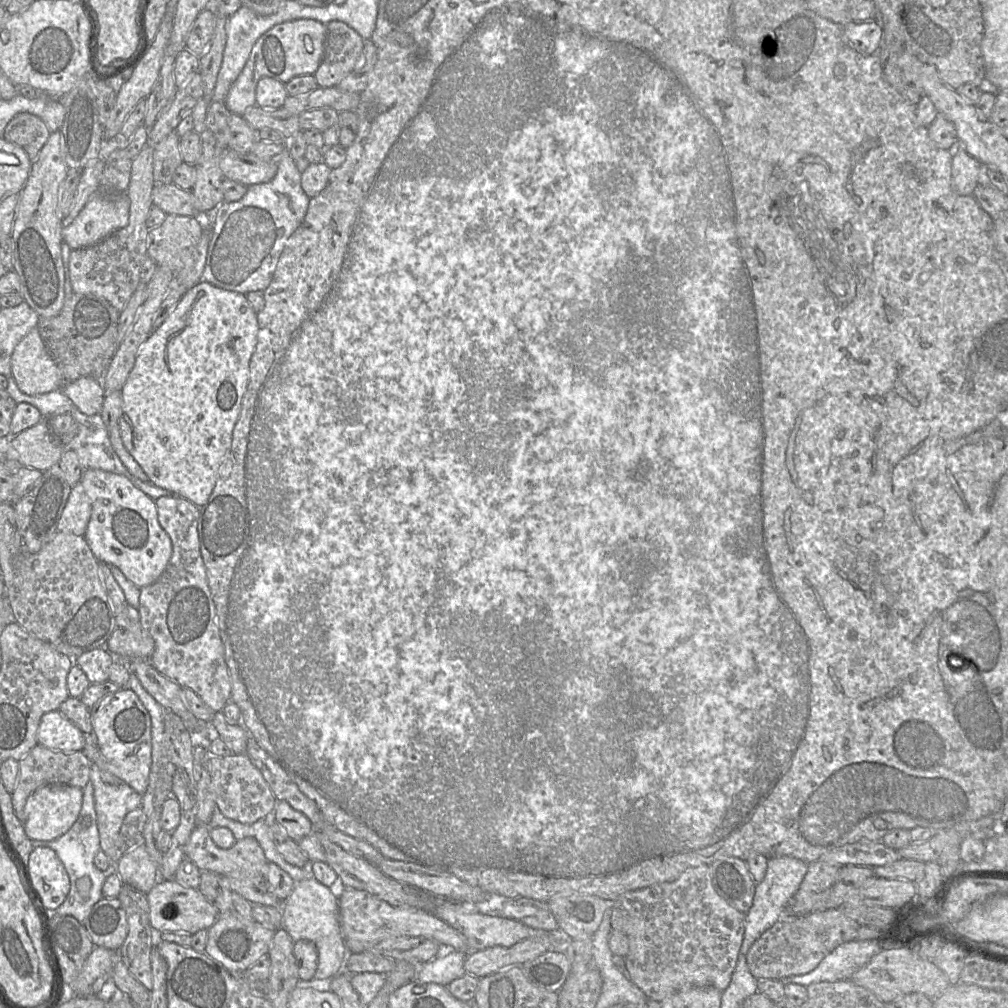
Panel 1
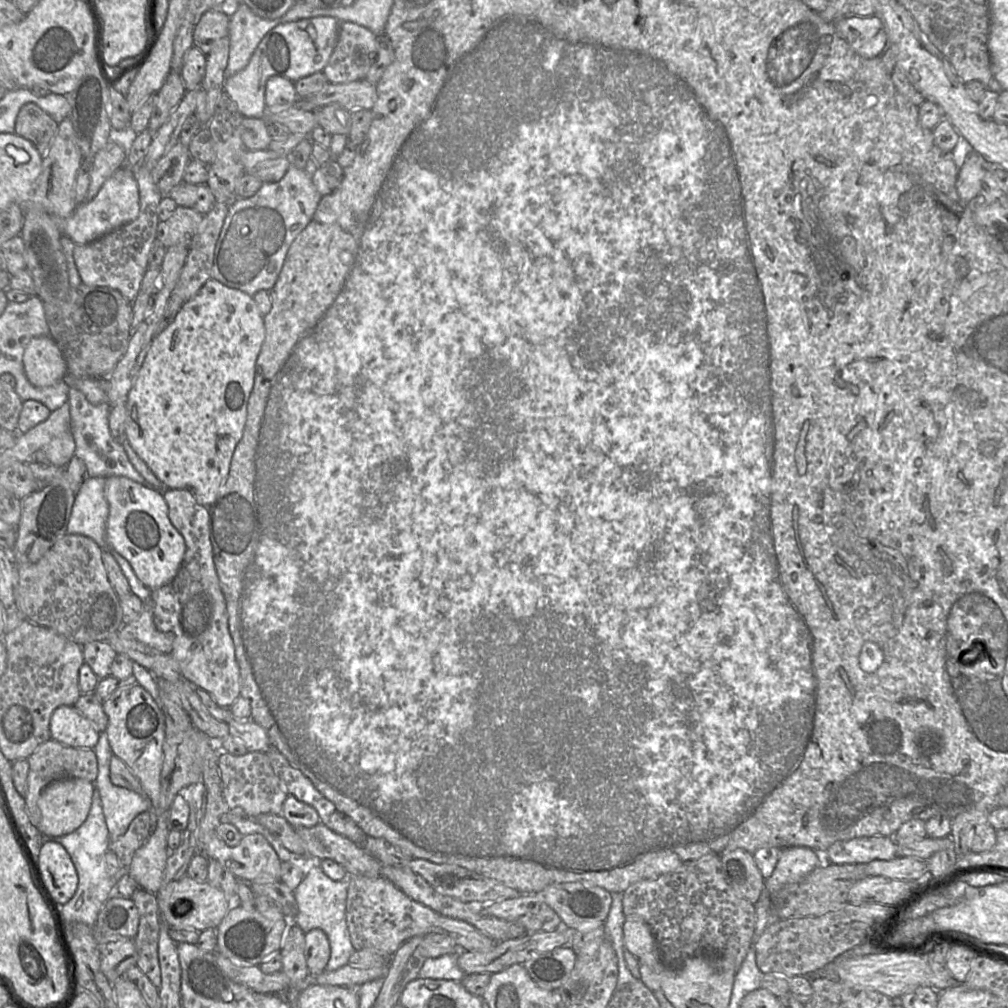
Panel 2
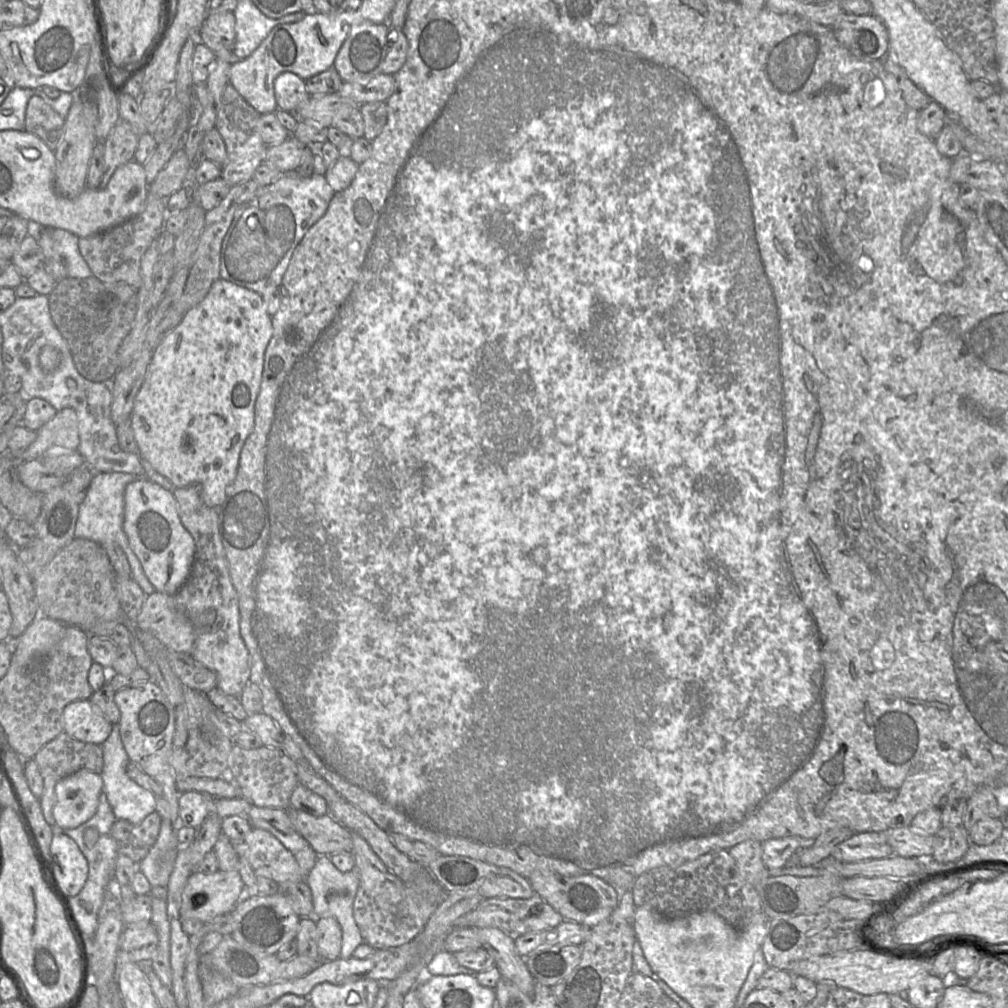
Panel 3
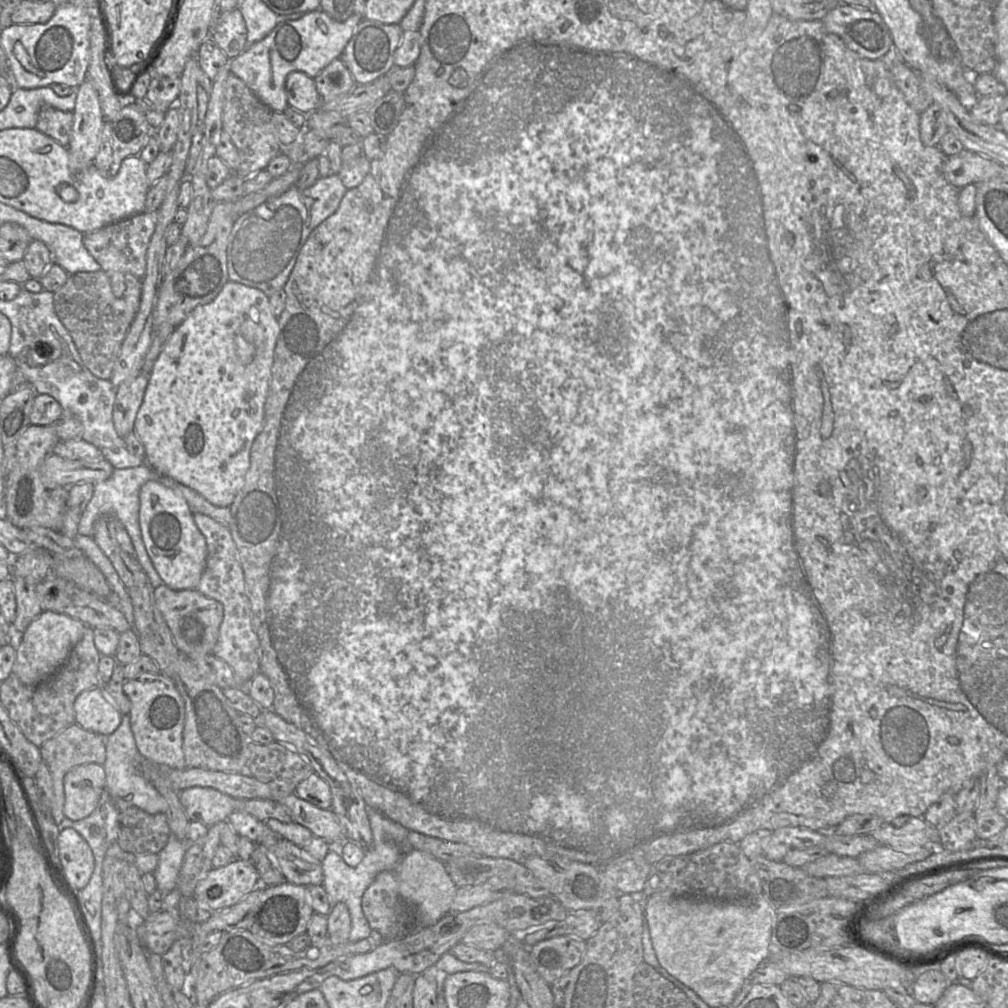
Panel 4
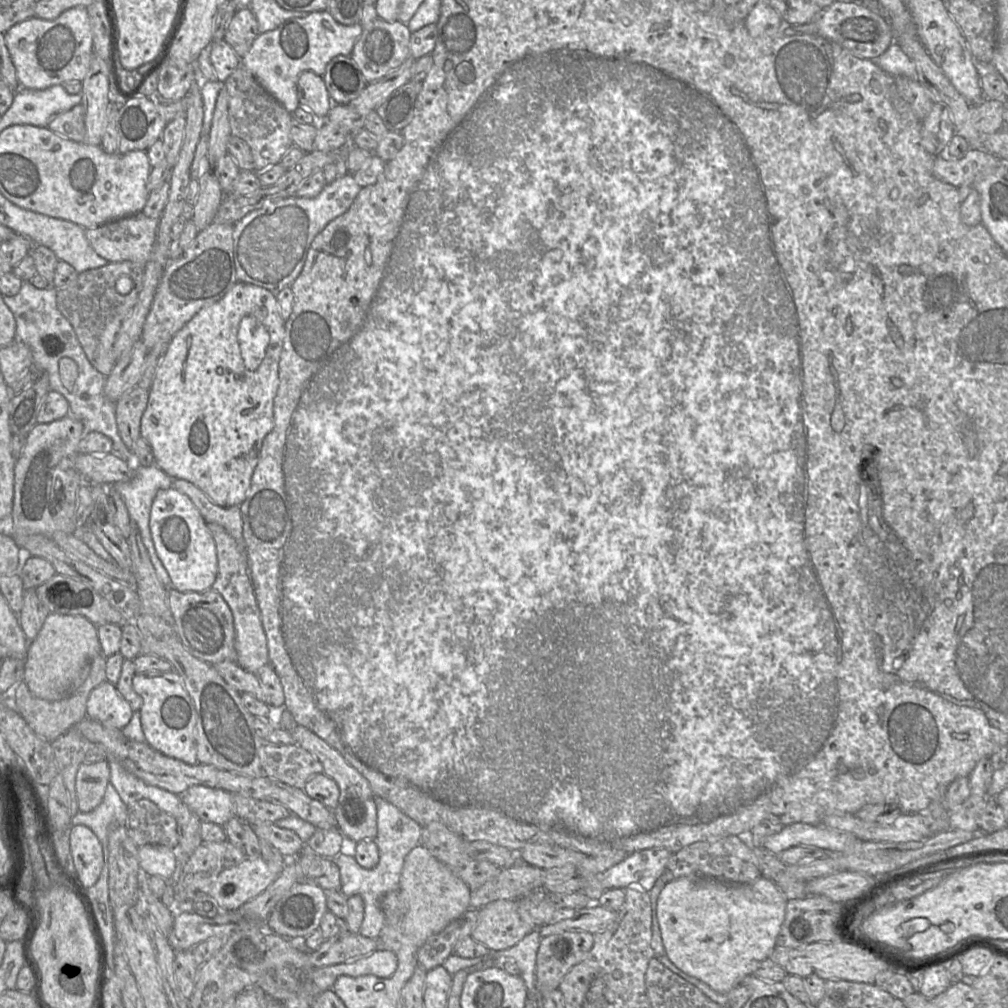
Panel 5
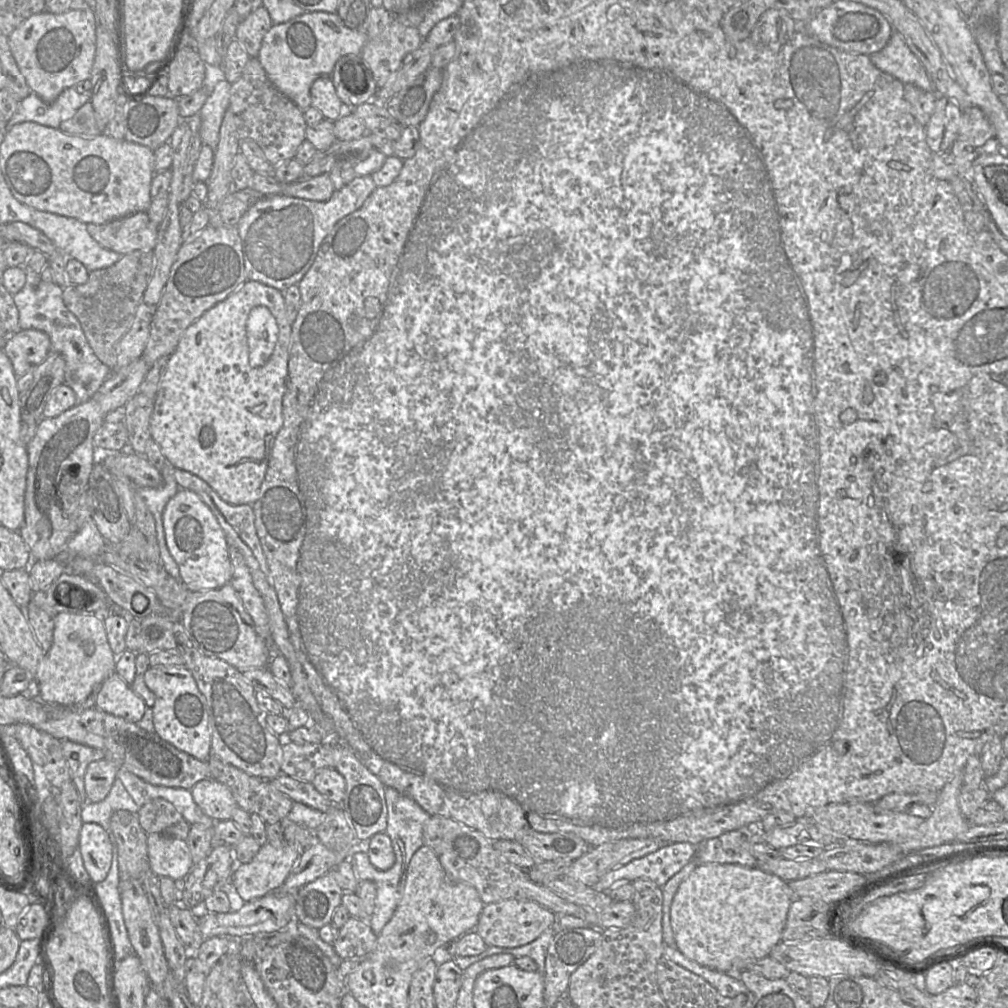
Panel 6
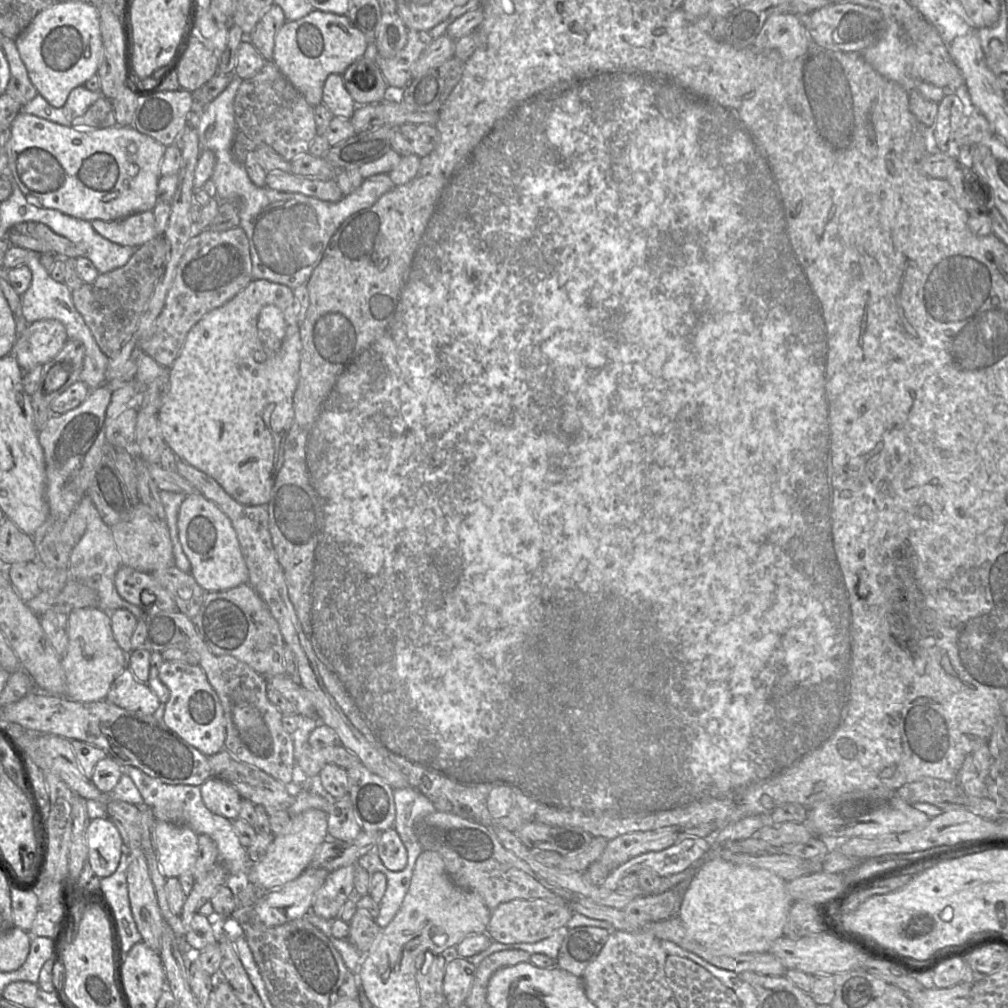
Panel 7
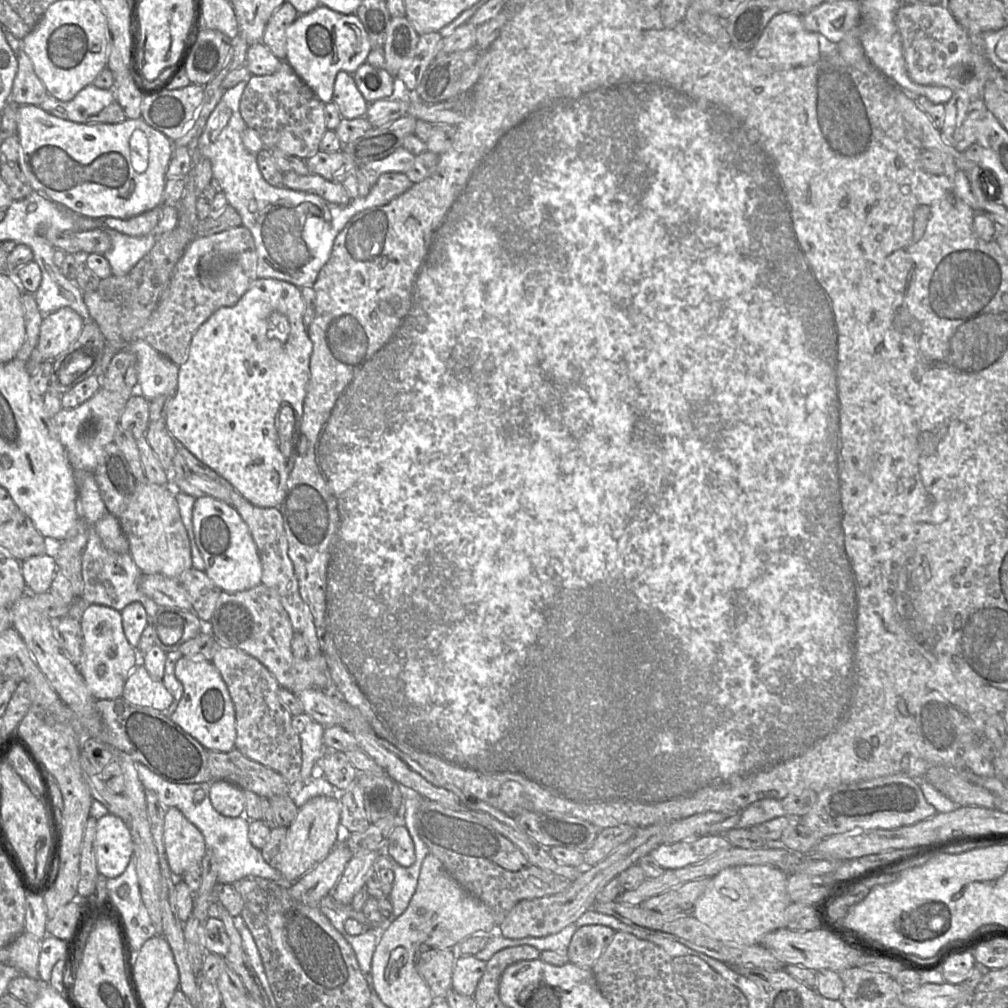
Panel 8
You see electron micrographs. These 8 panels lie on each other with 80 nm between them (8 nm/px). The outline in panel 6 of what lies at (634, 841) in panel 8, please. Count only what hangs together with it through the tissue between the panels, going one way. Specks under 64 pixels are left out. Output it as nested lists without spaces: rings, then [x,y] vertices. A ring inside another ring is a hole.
[[[510,899],[485,904],[474,931],[481,936],[487,946],[513,948],[534,941],[542,932],[554,926],[557,920],[558,915],[538,903]]]

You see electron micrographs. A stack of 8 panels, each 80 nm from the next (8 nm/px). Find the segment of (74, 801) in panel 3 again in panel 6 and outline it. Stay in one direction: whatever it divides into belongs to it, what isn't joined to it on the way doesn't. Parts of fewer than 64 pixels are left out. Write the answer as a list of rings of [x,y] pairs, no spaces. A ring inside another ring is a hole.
[[[101,759],[91,762],[85,771],[83,787],[87,802],[100,802],[109,793],[114,781],[118,767],[108,761]]]

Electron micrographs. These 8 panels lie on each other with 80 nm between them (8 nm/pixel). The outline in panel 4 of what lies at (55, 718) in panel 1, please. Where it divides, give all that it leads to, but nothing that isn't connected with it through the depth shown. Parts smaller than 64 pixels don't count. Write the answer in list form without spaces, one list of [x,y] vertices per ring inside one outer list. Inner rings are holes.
[[[103,687],[82,692],[74,702],[74,710],[76,724],[106,737],[118,728],[123,717],[107,698]]]

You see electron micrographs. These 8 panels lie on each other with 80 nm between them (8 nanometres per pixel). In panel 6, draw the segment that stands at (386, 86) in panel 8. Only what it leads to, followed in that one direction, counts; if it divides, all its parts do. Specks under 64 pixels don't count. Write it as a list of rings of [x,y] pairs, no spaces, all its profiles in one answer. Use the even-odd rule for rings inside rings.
[[[346,55],[335,64],[330,78],[346,109],[371,101],[378,85],[360,55]]]

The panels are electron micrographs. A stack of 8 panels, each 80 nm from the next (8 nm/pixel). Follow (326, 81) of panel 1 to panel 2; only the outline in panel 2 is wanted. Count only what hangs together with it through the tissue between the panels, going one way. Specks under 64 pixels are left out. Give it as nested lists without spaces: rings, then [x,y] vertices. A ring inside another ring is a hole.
[[[341,22],[336,46],[322,72],[331,84],[362,80],[378,55],[380,38],[352,22]]]

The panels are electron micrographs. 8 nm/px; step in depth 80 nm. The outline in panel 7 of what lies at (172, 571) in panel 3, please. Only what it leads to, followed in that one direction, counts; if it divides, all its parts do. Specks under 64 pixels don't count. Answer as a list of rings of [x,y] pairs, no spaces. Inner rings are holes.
[[[199,493],[186,495],[177,518],[177,540],[190,563],[189,573],[206,592],[249,584],[249,572],[230,519]]]

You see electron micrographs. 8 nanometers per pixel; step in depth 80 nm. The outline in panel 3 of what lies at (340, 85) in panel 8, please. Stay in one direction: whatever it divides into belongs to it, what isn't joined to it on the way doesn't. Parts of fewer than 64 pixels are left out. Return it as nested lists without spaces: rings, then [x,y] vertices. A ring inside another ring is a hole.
[[[284,72],[275,79],[274,92],[278,110],[295,111],[311,97],[306,91],[305,80],[292,72]]]

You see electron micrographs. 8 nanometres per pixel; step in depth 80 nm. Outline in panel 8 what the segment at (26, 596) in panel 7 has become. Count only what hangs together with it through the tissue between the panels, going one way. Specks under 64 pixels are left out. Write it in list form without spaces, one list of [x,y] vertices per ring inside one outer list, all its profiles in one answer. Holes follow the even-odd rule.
[[[53,551],[32,556],[21,562],[21,571],[26,585],[26,593],[40,594],[50,590],[57,572]]]

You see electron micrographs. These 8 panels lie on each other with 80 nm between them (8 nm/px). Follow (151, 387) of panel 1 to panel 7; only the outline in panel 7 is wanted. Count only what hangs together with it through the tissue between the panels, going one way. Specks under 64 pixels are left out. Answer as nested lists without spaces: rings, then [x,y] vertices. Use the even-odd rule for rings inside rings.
[[[253,280],[235,297],[206,314],[188,333],[178,358],[169,369],[169,379],[163,390],[158,410],[158,425],[167,446],[182,460],[213,478],[235,501],[252,506],[265,506],[274,484],[275,463],[282,454],[283,438],[294,421],[293,396],[296,391],[300,371],[301,340],[293,289],[267,280]]]

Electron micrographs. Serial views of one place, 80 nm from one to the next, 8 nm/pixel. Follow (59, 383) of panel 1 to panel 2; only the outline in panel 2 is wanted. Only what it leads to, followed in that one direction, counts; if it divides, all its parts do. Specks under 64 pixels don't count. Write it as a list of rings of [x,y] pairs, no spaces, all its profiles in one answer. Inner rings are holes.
[[[37,336],[30,340],[23,354],[23,367],[27,379],[36,387],[51,386],[66,374],[64,357],[49,336]]]

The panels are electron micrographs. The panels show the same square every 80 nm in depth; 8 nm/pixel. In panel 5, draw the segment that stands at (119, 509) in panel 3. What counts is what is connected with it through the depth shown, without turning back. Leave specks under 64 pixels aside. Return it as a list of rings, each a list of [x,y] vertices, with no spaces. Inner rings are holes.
[[[147,442],[147,447],[149,449],[149,465],[148,466],[140,465],[138,469],[136,469],[135,475],[132,479],[128,481],[120,481],[112,485],[114,490],[122,498],[129,513],[131,522],[135,524],[142,538],[142,541],[145,547],[147,548],[147,551],[149,553],[151,562],[154,566],[159,581],[163,586],[169,588],[171,586],[170,578],[166,569],[164,568],[163,564],[161,563],[160,559],[156,554],[149,529],[149,518],[150,518],[152,503],[157,492],[160,490],[172,488],[173,479],[169,475],[167,475],[162,469],[160,469],[158,466],[155,465],[153,451],[148,442]]]

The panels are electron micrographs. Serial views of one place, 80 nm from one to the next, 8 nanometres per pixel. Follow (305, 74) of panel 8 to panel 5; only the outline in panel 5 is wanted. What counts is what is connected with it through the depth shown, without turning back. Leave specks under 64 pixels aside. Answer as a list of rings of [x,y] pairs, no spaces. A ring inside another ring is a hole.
[[[327,10],[310,12],[305,17],[292,18],[274,30],[259,34],[250,50],[241,58],[241,65],[249,70],[259,84],[275,97],[286,110],[292,113],[300,107],[297,92],[297,81],[300,74],[310,71],[323,76],[326,66],[334,57],[351,55],[362,29],[360,23],[349,26],[338,23]]]

